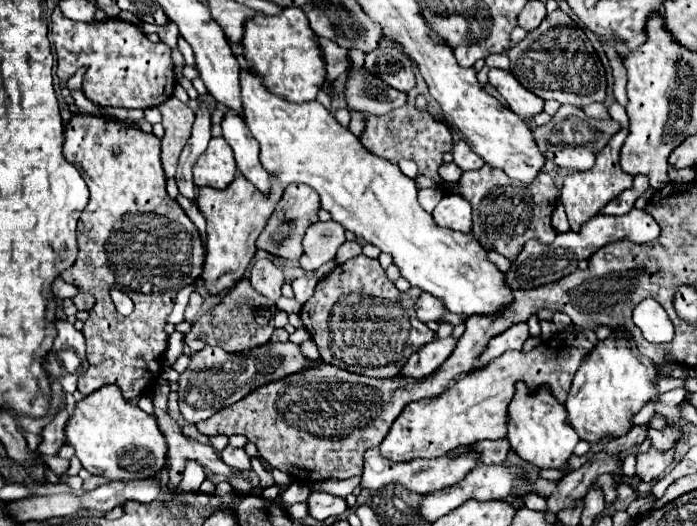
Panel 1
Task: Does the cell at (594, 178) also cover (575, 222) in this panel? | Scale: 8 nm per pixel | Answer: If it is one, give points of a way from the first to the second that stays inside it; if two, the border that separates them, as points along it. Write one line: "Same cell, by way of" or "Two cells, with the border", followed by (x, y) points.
Same cell, by way of (593, 207)

